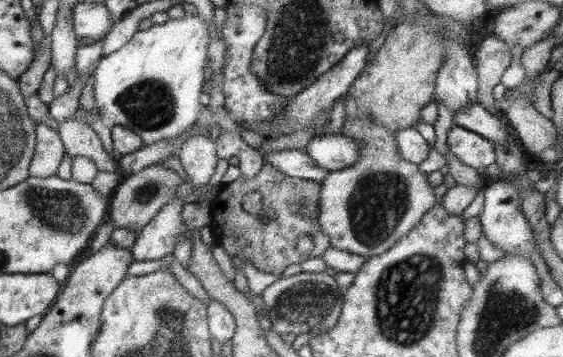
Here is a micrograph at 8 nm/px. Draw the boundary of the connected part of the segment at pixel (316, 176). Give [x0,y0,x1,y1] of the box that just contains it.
[264,149,327,183]

